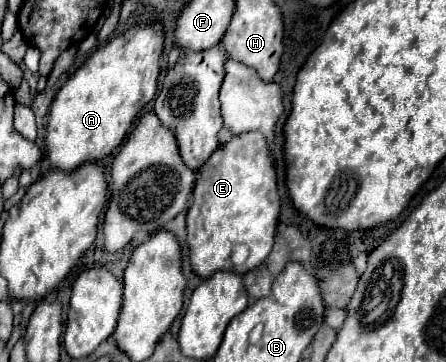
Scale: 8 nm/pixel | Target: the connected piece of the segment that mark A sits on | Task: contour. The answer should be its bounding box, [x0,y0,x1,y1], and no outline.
[45,24,163,174]

